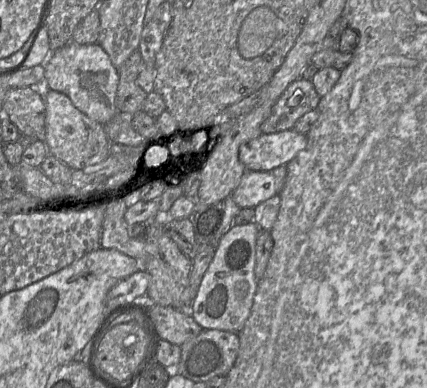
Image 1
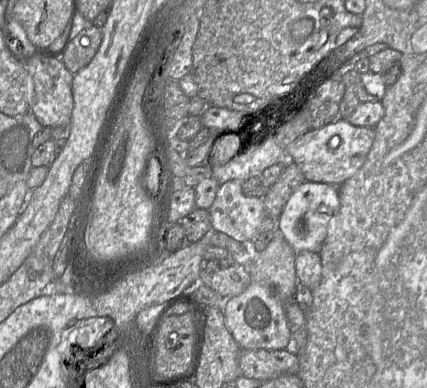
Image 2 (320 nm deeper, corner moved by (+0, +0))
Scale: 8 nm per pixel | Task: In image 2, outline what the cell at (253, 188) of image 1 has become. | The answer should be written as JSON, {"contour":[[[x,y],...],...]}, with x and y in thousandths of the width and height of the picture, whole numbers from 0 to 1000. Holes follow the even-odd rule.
{"contour":[[[710,469],[679,505],[651,562],[651,588],[691,649],[747,652],[766,608],[768,580],[796,536],[792,482],[749,469]]]}

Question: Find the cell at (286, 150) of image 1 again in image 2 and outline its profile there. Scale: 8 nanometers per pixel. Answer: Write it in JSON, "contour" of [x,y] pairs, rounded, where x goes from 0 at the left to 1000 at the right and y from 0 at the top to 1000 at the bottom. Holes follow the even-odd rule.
{"contour":[[[813,309],[785,312],[731,332],[667,379],[674,407],[728,469],[766,472],[794,482],[850,428],[878,356],[876,330],[831,325]]]}

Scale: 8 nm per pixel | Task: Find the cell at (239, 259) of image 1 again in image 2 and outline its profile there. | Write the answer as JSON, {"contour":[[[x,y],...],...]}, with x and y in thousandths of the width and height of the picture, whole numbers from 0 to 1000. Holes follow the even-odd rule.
{"contour":[[[653,588],[649,595],[632,598],[649,598],[646,611],[618,647],[595,657],[595,675],[585,680],[590,729],[562,760],[525,773],[525,817],[532,845],[569,902],[665,902],[681,884],[681,856],[665,786],[667,776],[689,771],[698,729],[691,688],[693,649],[667,619]]]}

